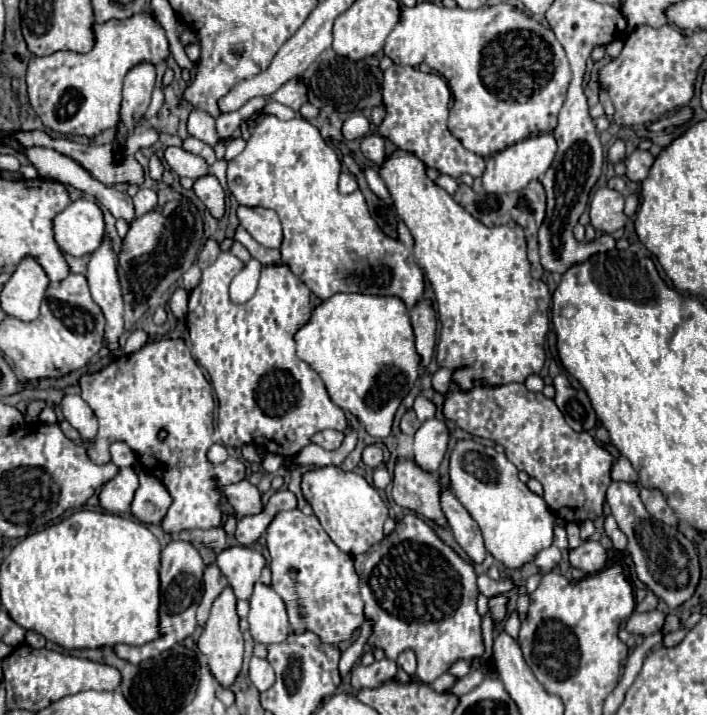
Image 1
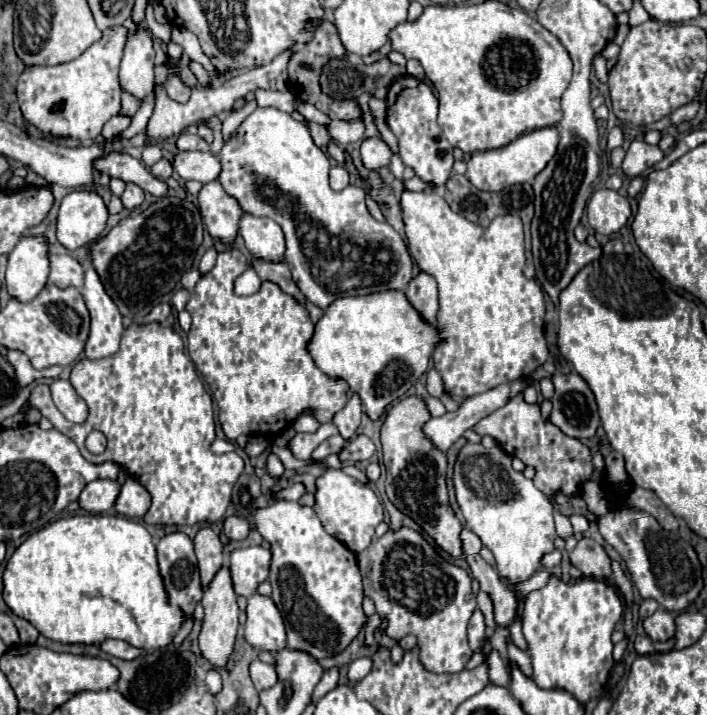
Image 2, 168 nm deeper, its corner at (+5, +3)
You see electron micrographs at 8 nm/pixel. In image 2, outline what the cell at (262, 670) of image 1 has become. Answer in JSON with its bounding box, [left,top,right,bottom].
[250,659,278,691]

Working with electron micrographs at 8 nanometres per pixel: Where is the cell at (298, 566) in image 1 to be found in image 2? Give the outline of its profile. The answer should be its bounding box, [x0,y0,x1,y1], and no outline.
[240,487,366,659]

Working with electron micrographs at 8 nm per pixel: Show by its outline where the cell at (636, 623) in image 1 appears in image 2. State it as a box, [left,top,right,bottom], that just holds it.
[642,609,674,641]

